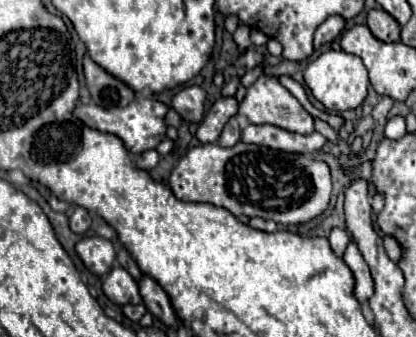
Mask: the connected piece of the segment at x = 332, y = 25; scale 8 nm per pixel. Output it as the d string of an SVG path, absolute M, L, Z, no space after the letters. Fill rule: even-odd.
M329 16L315 32L315 48L319 48L321 44L329 44L333 42L345 28L345 18L343 16Z

